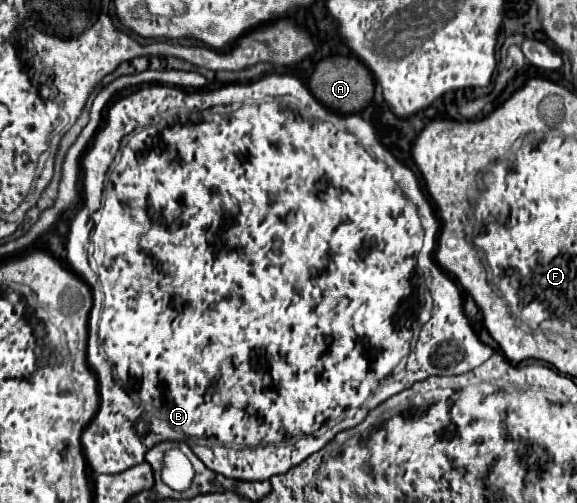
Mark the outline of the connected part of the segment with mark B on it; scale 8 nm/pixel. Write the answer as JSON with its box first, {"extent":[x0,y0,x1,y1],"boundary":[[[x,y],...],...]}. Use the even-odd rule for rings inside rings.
{"extent":[65,73,495,482],"boundary":[[[271,73],[255,82],[227,84],[213,91],[195,90],[194,92],[187,92],[187,90],[183,90],[183,88],[175,88],[175,100],[173,100],[173,88],[171,88],[171,86],[165,86],[165,84],[149,84],[149,86],[143,86],[143,88],[139,88],[137,92],[133,92],[133,94],[129,94],[129,96],[125,96],[125,98],[119,98],[119,100],[109,108],[107,120],[105,120],[103,126],[97,130],[91,148],[85,153],[83,160],[81,160],[81,168],[84,173],[83,201],[70,222],[65,247],[67,260],[71,269],[75,270],[75,273],[79,274],[81,278],[85,278],[85,282],[89,284],[90,288],[93,288],[93,307],[89,317],[87,363],[93,368],[91,370],[97,374],[97,384],[99,384],[99,412],[97,412],[97,416],[91,420],[91,424],[83,430],[81,444],[83,444],[85,458],[87,458],[87,462],[89,462],[89,466],[91,466],[91,470],[93,470],[95,474],[119,474],[119,472],[125,472],[125,470],[129,470],[129,468],[133,468],[133,466],[145,462],[145,454],[147,454],[153,446],[157,446],[159,442],[165,442],[165,440],[173,440],[173,442],[187,442],[189,448],[195,452],[195,456],[201,458],[203,464],[205,464],[209,470],[217,472],[217,474],[223,474],[223,476],[233,478],[233,480],[253,480],[253,482],[269,480],[269,478],[275,476],[275,474],[285,474],[285,472],[289,472],[293,466],[299,466],[305,458],[309,458],[311,454],[319,452],[321,448],[325,448],[325,446],[335,438],[337,432],[357,426],[357,424],[369,414],[371,408],[375,408],[375,406],[381,404],[381,402],[385,402],[385,400],[393,396],[393,394],[397,394],[397,392],[401,392],[401,390],[405,390],[405,388],[413,386],[415,382],[421,382],[421,380],[425,380],[425,378],[429,378],[429,376],[467,374],[467,372],[471,372],[473,368],[477,368],[479,364],[483,364],[485,360],[489,360],[489,358],[493,356],[493,352],[495,352],[491,346],[483,344],[483,342],[479,340],[479,336],[473,332],[471,322],[469,322],[469,318],[467,318],[467,314],[465,314],[465,310],[463,310],[461,290],[457,288],[455,280],[453,280],[451,276],[447,276],[447,274],[437,266],[437,262],[435,262],[435,256],[433,256],[433,254],[435,254],[437,232],[439,232],[439,228],[441,228],[441,222],[439,222],[439,218],[437,218],[437,214],[435,214],[435,210],[433,210],[433,206],[431,206],[431,202],[429,202],[429,198],[427,198],[427,194],[425,194],[425,190],[423,190],[423,186],[419,184],[419,178],[415,176],[415,172],[411,172],[405,164],[401,164],[401,162],[379,142],[375,128],[373,128],[365,118],[361,118],[361,114],[339,116],[339,114],[329,112],[329,108],[317,104],[317,99],[311,94],[309,88],[294,75]],[[351,132],[357,134],[357,136],[361,136],[361,142],[359,142],[359,138],[353,136]],[[417,254],[419,254],[419,266],[421,266],[421,268],[427,268],[427,270],[431,272],[431,278],[433,278],[433,284],[431,284],[433,314],[431,314],[431,320],[429,320],[427,324],[423,324],[423,328],[421,328],[421,322],[419,322],[419,308],[421,308],[421,302],[419,302],[417,290],[413,290],[413,282],[417,280]],[[419,328],[421,328],[421,338],[419,338],[417,346],[413,348],[413,352],[409,352],[409,350],[411,350],[413,334],[415,334]],[[405,356],[407,356],[407,366],[405,366],[405,370],[393,374],[395,366],[397,366]],[[367,400],[369,400],[369,408],[363,408],[363,402],[367,402]]]}

